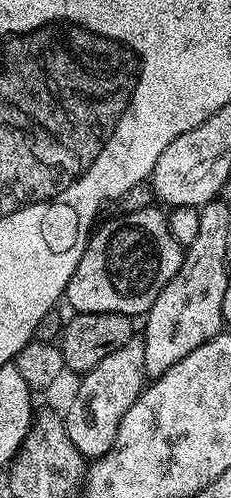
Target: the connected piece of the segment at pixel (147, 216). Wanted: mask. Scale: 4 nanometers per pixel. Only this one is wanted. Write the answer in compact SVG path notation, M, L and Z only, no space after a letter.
M152 205L140 212L118 214L91 233L84 256L66 285L64 302L71 306L71 311L145 315L164 284L176 276L184 253L184 247L176 244L168 228L166 214L158 209Z

